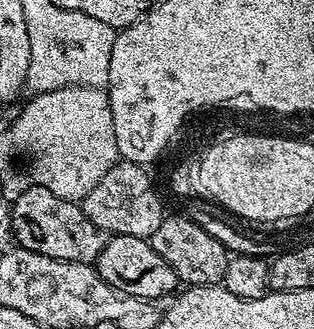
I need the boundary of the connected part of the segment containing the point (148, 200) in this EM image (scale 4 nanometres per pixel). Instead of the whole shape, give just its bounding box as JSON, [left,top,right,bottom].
[79,160,167,238]

